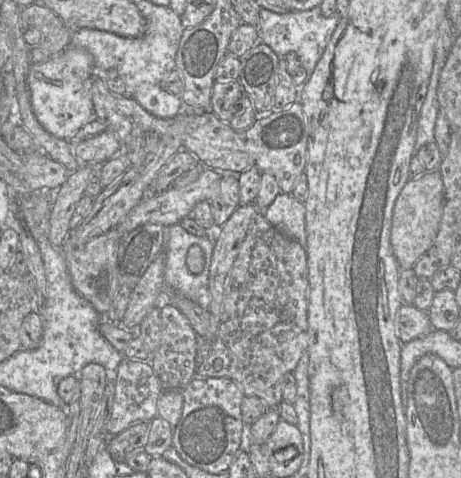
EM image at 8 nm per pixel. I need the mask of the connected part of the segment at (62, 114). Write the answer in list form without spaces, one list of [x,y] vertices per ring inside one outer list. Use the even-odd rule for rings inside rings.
[[[30,69],[28,86],[31,93],[31,105],[35,117],[42,127],[56,138],[69,141],[86,124],[96,119],[92,94],[84,94],[83,91],[74,90],[68,86],[66,80],[60,80],[57,84],[47,82],[44,77]]]

